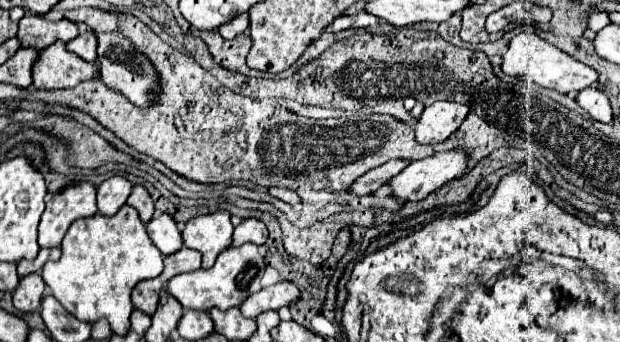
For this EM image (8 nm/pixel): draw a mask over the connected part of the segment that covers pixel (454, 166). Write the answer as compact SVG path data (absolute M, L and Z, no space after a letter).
M467 150L435 152L427 158L411 162L401 174L397 174L389 186L391 194L401 200L423 200L445 182L461 178L469 166Z

